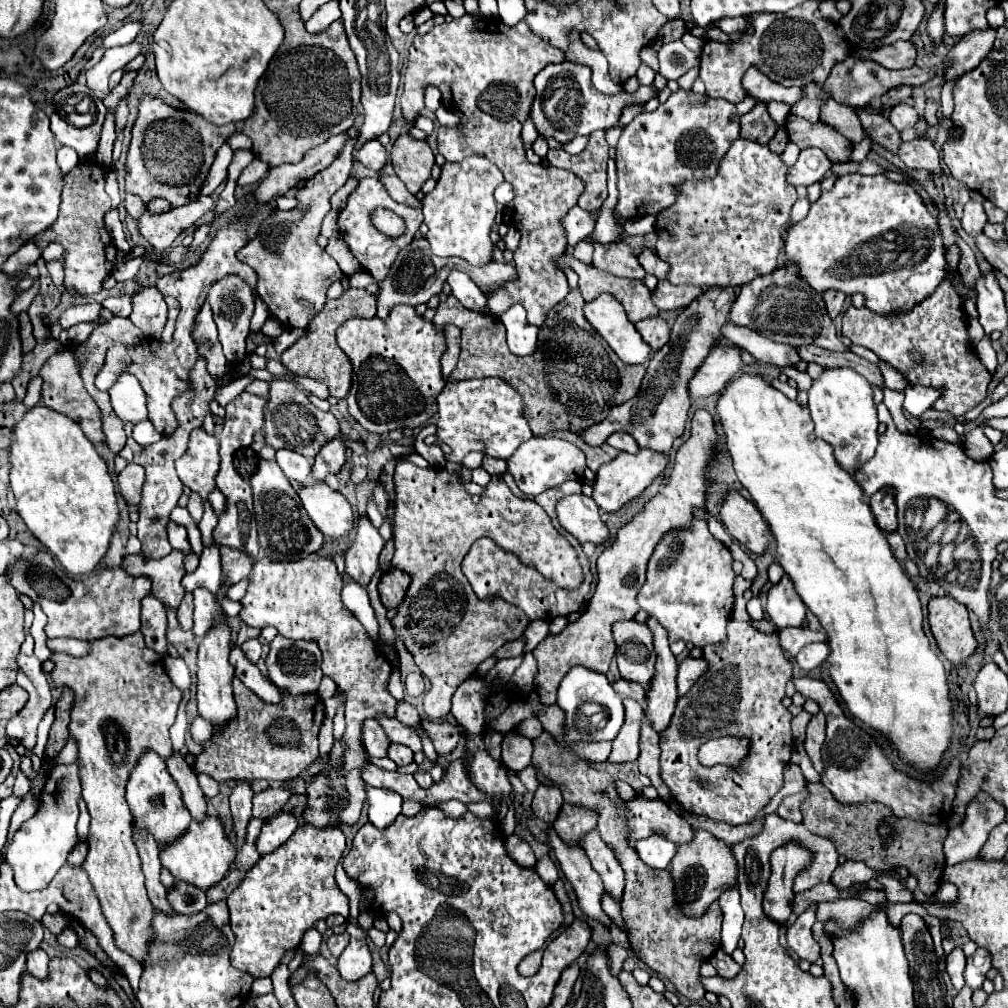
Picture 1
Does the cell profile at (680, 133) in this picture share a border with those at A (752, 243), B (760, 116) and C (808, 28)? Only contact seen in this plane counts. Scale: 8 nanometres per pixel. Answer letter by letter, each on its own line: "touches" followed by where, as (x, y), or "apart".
A: touches (698, 179)
B: touches (740, 126)
C: touches (720, 99)

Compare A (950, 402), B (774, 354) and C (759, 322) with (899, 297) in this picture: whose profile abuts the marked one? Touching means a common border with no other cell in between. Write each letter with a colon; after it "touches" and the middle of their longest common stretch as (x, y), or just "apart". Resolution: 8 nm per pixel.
A: touches (916, 302)
B: apart
C: touches (802, 278)

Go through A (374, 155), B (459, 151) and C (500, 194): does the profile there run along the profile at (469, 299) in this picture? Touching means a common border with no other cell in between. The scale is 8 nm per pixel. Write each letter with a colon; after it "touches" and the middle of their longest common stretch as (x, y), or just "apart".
A: apart
B: touches (485, 302)
C: apart

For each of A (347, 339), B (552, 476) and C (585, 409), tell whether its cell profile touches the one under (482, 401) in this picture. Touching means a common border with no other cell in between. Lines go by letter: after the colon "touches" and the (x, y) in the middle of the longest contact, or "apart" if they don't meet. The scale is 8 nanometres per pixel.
A: touches (436, 400)
B: touches (517, 447)
C: touches (507, 384)

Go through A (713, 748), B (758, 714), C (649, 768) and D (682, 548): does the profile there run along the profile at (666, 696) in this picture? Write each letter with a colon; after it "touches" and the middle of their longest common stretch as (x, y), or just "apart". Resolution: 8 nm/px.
A: apart
B: touches (671, 717)
C: touches (651, 725)
D: touches (662, 626)

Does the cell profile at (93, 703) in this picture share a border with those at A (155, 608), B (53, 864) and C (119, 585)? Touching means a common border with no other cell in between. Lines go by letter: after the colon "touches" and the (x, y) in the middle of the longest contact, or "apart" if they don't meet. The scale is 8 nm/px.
A: touches (148, 646)
B: touches (79, 778)
C: touches (113, 636)

